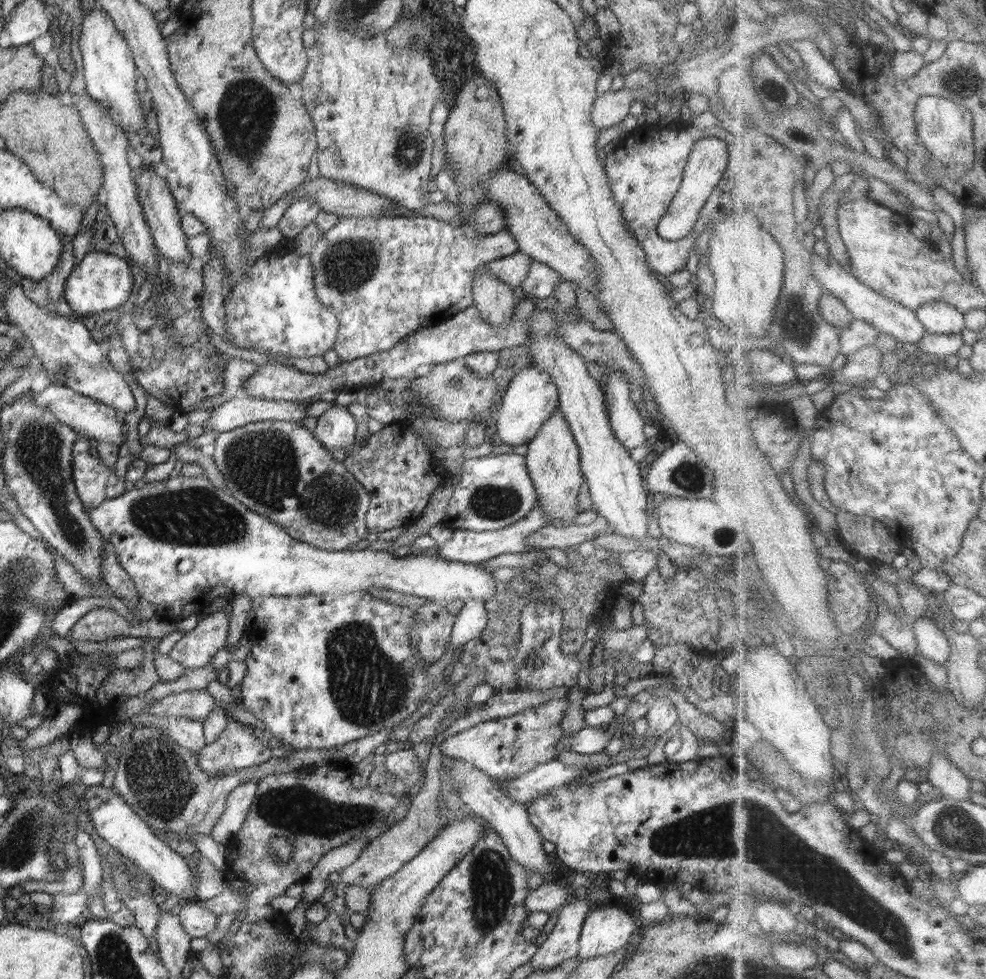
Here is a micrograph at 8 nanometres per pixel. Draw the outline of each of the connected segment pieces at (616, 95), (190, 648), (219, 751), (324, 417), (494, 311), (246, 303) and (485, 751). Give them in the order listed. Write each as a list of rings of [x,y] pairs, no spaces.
[[[650,86],[639,87],[639,89],[619,90],[610,89],[602,95],[598,95],[592,103],[591,121],[595,127],[610,128],[628,117],[632,103],[641,99],[651,100],[654,93],[650,93]]]
[[[207,613],[193,630],[176,642],[168,656],[185,669],[210,665],[212,658],[227,644],[228,629],[229,616],[226,613]]]
[[[236,720],[228,722],[226,729],[219,735],[218,739],[208,743],[199,752],[194,752],[194,756],[196,756],[199,765],[207,773],[213,775],[262,764],[272,757],[271,748],[264,744],[262,735],[257,728],[244,725]]]
[[[334,403],[334,407],[318,417],[314,428],[314,436],[326,450],[346,448],[355,443],[356,419],[346,405]]]
[[[486,265],[475,270],[472,283],[474,306],[480,312],[480,318],[493,327],[505,327],[517,307],[512,295],[513,287],[496,278],[487,271]]]
[[[274,247],[258,257],[245,277],[224,295],[225,340],[236,348],[256,350],[258,354],[323,357],[335,346],[340,326],[338,318],[320,304],[313,283],[311,256],[300,256],[292,250],[281,256],[278,251],[279,248]]]
[[[567,697],[554,698],[554,700],[550,700],[550,702],[544,702],[544,704],[535,707],[536,708],[526,710],[526,712],[522,712],[522,714],[516,714],[516,716],[490,720],[480,723],[468,731],[451,734],[442,741],[440,748],[442,748],[444,755],[464,760],[464,762],[474,765],[497,781],[518,778],[521,774],[530,772],[539,764],[546,764],[546,762],[552,760],[553,756],[557,754],[556,745],[560,739],[565,736],[564,730],[560,728],[560,723],[562,723],[562,719],[564,719],[564,715],[566,715],[566,711],[568,711],[569,705]]]

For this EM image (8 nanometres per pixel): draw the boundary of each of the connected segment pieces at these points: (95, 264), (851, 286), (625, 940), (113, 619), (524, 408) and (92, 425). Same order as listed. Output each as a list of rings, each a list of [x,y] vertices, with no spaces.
[[[91,251],[79,263],[75,263],[71,275],[66,279],[63,297],[79,318],[96,316],[98,313],[118,309],[122,304],[126,304],[132,288],[132,272],[124,258],[115,254]]]
[[[814,254],[812,261],[815,275],[824,285],[826,292],[836,294],[836,296],[842,298],[846,306],[855,315],[855,319],[866,321],[876,326],[876,329],[880,329],[882,335],[892,336],[896,344],[900,345],[903,343],[918,345],[929,333],[916,311],[876,292],[871,286],[864,284],[857,276],[854,276],[842,262],[837,261],[834,257],[820,258],[818,254]]]
[[[615,905],[592,908],[579,936],[578,958],[582,961],[605,956],[632,945],[637,936],[632,916]]]
[[[101,606],[94,608],[87,612],[74,626],[72,627],[70,636],[72,641],[90,641],[90,642],[104,642],[116,639],[117,637],[134,637],[134,628],[131,623],[125,618],[120,616],[115,610]]]
[[[531,363],[521,368],[503,392],[501,404],[494,412],[492,421],[494,440],[512,446],[528,444],[559,408],[559,390],[548,371]]]
[[[54,383],[44,386],[34,387],[31,391],[33,404],[49,410],[62,424],[68,425],[74,432],[78,432],[86,440],[95,439],[98,442],[112,442],[122,445],[122,430],[124,430],[124,421],[118,419],[117,410],[111,406],[99,403],[96,399],[84,396],[76,392],[73,388]]]

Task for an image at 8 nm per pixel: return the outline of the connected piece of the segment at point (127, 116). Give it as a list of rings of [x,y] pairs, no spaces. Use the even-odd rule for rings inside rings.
[[[101,9],[88,11],[80,26],[78,40],[80,54],[83,58],[85,91],[100,103],[105,103],[112,112],[118,112],[124,120],[124,130],[127,133],[139,131],[146,126],[145,113],[140,98],[142,94],[136,92],[138,70],[135,65],[133,52],[127,40],[120,34],[110,15]]]

